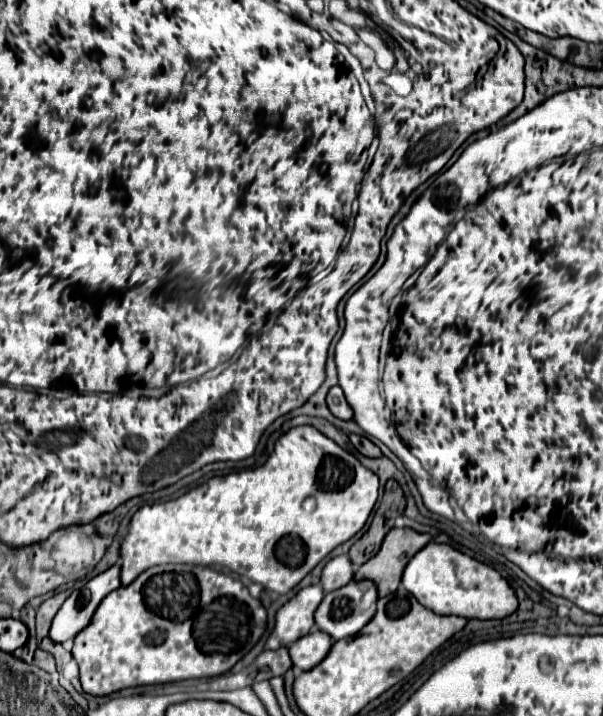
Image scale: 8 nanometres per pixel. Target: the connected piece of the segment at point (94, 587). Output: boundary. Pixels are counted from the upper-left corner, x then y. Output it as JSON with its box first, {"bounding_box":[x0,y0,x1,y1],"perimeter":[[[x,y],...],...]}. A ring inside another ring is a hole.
{"bounding_box":[50,564,120,642],"perimeter":[[[114,564],[106,572],[94,576],[80,592],[74,590],[58,610],[56,618],[52,620],[50,638],[54,642],[66,642],[70,636],[84,630],[90,624],[90,618],[96,612],[98,604],[118,586],[120,586],[120,564]]]}

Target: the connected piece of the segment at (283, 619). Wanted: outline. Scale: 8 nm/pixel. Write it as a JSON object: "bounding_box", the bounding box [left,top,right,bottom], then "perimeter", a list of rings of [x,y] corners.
{"bounding_box":[266,586,322,650],"perimeter":[[[322,586],[302,588],[292,600],[288,600],[276,614],[276,628],[270,634],[266,648],[278,650],[282,646],[294,644],[298,638],[314,630],[314,612],[322,602]]]}

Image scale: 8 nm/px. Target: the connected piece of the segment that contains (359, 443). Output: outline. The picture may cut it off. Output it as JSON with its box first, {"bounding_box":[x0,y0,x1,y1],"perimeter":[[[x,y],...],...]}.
{"bounding_box":[350,434,382,458],"perimeter":[[[350,434],[350,442],[354,444],[354,448],[356,448],[360,454],[364,454],[364,456],[368,456],[368,458],[378,458],[378,456],[382,456],[380,448],[378,448],[370,438],[364,438],[364,436],[358,436],[358,434]]]}

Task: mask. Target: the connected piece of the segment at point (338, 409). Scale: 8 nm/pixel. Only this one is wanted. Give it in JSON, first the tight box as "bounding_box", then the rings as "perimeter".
{"bounding_box":[326,386,352,420],"perimeter":[[[340,386],[332,388],[326,396],[326,402],[328,402],[328,408],[330,412],[336,416],[336,418],[342,418],[342,420],[350,420],[352,418],[352,408],[348,406],[346,398],[344,398],[344,392]]]}

